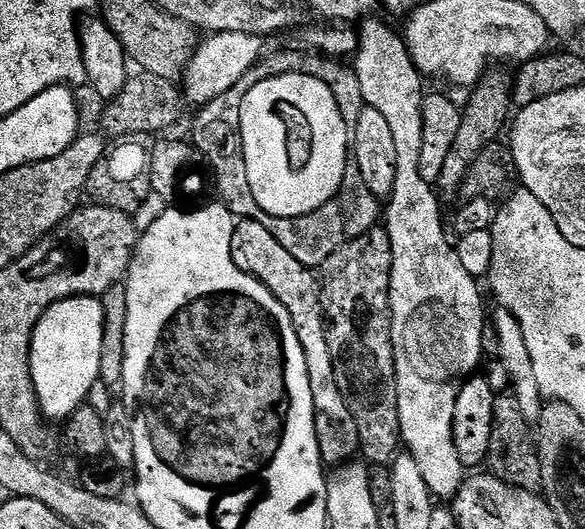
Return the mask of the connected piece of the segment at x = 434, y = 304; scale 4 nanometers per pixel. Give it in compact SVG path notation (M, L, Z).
M365 19L360 22L359 44L355 54L355 72L363 99L368 108L379 111L387 124L391 126L391 136L395 139L397 166L395 187L387 199L389 214L384 214L383 221L389 231L393 266L389 284L389 314L391 315L391 339L393 340L393 358L397 372L397 394L399 395L399 423L401 440L408 456L419 463L423 474L423 483L427 483L434 498L452 499L461 490L461 482L467 476L467 470L455 451L453 438L453 420L455 403L459 391L466 381L478 372L477 364L481 361L481 344L485 341L487 313L481 302L481 289L478 278L467 275L463 263L459 263L454 242L445 238L445 225L441 222L442 202L434 186L421 175L421 152L423 151L423 111L421 103L421 81L423 75L415 67L405 38L400 32L388 29L381 21Z

